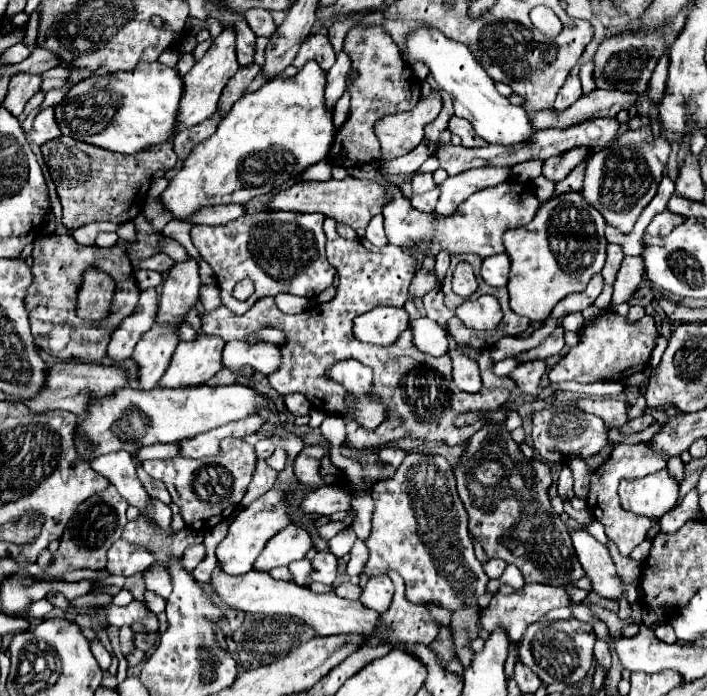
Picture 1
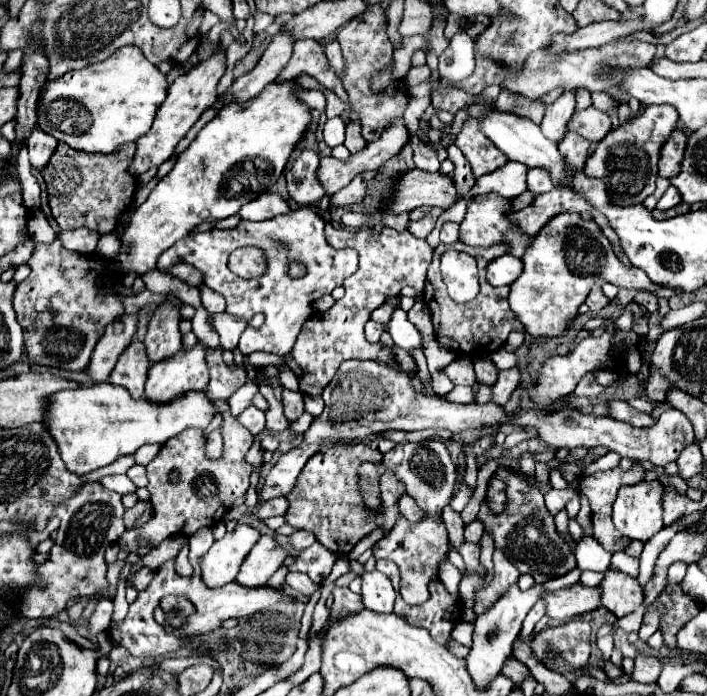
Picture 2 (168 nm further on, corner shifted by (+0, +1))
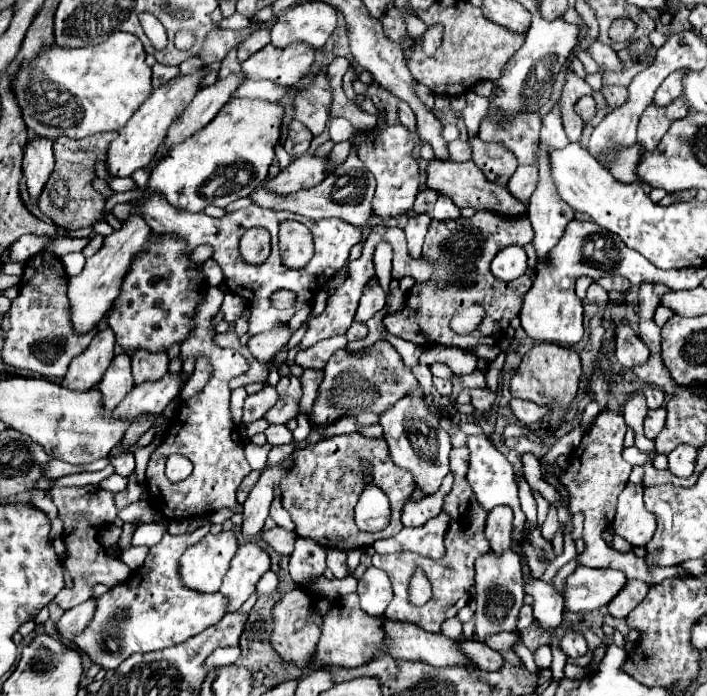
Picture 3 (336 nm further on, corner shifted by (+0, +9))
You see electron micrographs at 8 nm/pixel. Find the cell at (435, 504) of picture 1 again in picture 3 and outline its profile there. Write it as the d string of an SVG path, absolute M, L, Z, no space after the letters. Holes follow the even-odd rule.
M409 393L403 401L397 401L391 409L387 409L387 413L379 415L379 425L383 427L393 463L411 471L415 483L425 493L435 493L441 487L443 477L449 473L451 441L439 419L423 403L423 397L419 397L419 393Z

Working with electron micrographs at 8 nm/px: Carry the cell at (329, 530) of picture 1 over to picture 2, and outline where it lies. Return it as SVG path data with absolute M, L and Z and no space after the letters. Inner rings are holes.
M297 531L291 535L291 543L295 549L307 549L309 545L315 543L315 533L307 533L307 531Z

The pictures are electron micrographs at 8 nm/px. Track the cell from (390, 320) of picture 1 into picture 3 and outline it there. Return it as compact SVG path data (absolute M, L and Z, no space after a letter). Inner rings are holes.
M353 323L351 329L347 331L347 341L355 341L355 339L365 339L367 337L367 325L365 323Z

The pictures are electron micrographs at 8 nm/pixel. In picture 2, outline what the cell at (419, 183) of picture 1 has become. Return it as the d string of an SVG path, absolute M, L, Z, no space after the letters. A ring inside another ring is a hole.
M411 137L411 145L413 145L413 159L415 159L415 167L421 169L421 171L427 171L427 173L435 173L439 169L439 159L437 159L437 153L427 145L427 143L421 143L419 137Z

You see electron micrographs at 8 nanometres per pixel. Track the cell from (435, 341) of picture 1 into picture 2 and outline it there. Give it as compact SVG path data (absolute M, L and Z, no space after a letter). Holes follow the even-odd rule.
M399 307L395 309L391 321L387 323L387 331L389 331L393 343L397 347L401 347L403 351L407 351L407 353L423 351L423 335L413 323L409 323L407 313L403 309L399 309Z

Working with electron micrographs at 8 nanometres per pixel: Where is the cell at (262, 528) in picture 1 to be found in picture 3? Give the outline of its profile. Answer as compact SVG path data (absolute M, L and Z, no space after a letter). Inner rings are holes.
M221 531L217 535L207 533L197 545L183 553L183 559L179 559L179 577L183 585L199 593L219 591L235 551L237 539L233 531Z

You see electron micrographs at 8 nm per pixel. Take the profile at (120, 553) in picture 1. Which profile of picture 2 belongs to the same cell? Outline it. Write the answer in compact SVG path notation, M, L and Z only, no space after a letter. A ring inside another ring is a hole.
M219 399L215 401L215 407L221 409L223 415L223 457L219 461L211 461L205 457L207 436L201 429L186 429L167 441L155 455L155 459L147 465L147 489L155 505L155 517L141 527L127 529L117 541L121 549L137 553L139 539L147 539L147 545L159 547L161 541L173 535L191 537L201 527L217 525L223 515L245 495L253 471L253 467L245 461L245 453L253 445L255 437L235 421L227 401ZM171 473L177 475L177 481L171 481Z

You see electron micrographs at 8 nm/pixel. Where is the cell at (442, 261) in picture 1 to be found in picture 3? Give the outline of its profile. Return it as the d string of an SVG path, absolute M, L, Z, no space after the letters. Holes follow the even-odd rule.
M439 195L432 215L434 219L440 221L456 219L461 217L461 208L457 207L449 197Z

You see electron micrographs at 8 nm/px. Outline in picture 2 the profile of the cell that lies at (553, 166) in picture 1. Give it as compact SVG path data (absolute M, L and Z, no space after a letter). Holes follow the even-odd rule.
M529 169L529 173L527 173L527 187L535 195L551 191L553 185L551 185L551 177L547 177L547 169Z

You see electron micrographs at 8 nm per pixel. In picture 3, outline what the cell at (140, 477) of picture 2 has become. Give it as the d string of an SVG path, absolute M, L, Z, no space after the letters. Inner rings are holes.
M119 453L119 455L111 457L111 465L113 465L117 475L127 477L135 469L135 459L133 459L131 453Z

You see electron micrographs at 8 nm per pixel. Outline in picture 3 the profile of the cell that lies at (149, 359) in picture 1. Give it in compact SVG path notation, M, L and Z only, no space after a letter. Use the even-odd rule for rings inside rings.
M121 353L117 355L109 369L103 375L103 381L97 385L99 393L103 393L103 409L115 409L125 395L133 389L133 379L131 379L131 359L129 355Z

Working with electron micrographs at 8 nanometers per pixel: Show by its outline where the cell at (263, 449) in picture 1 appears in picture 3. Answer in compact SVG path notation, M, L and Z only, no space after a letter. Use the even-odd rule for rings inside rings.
M269 425L263 433L265 433L265 437L267 437L267 443L271 443L271 445L293 443L291 431L289 431L285 425Z

